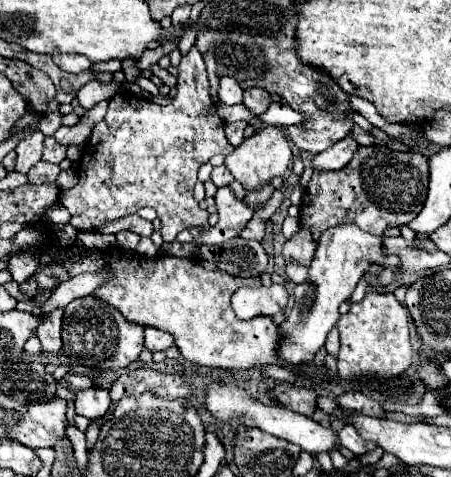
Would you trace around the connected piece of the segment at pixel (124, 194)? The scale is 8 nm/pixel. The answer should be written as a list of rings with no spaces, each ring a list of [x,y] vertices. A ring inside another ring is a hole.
[[[195,46],[181,58],[177,69],[177,96],[169,106],[159,106],[131,94],[115,94],[103,122],[95,124],[89,138],[89,154],[83,154],[79,162],[79,184],[69,190],[61,190],[59,196],[59,202],[63,202],[63,206],[71,214],[69,224],[75,230],[97,232],[105,222],[135,214],[143,206],[155,208],[161,224],[165,226],[165,242],[173,242],[175,236],[185,228],[203,228],[207,224],[209,212],[201,210],[193,198],[197,170],[215,154],[231,152],[233,146],[227,142],[223,132],[223,120],[219,118],[215,104],[211,102],[205,62]]]

